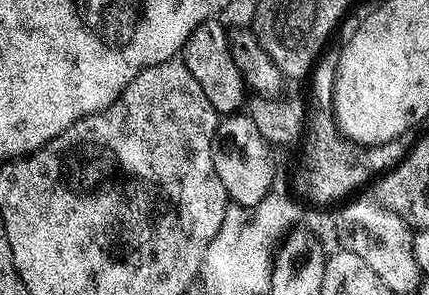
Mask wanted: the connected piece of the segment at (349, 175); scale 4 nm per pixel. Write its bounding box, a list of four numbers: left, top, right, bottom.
[294,53,413,207]

